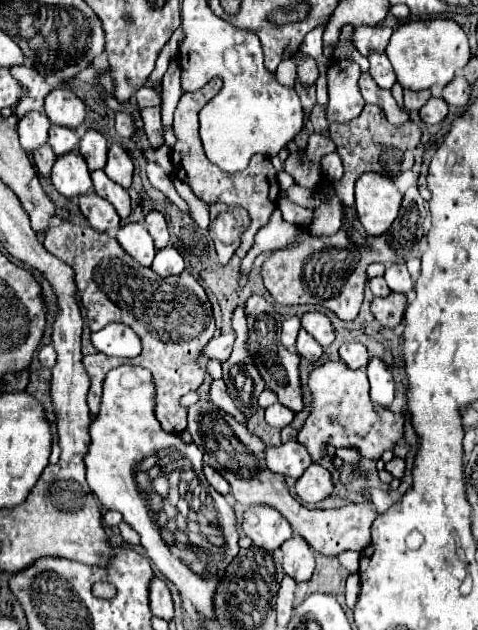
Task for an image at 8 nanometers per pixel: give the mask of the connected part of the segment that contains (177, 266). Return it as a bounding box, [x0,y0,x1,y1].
[151,245,185,277]

